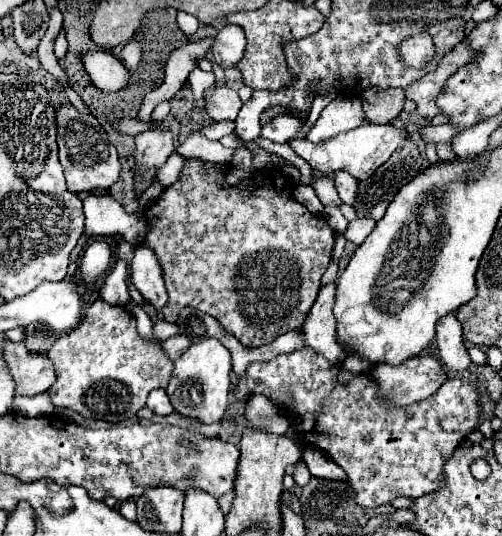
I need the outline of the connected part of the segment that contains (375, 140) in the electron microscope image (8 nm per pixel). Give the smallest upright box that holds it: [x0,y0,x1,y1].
[287,123,403,181]

